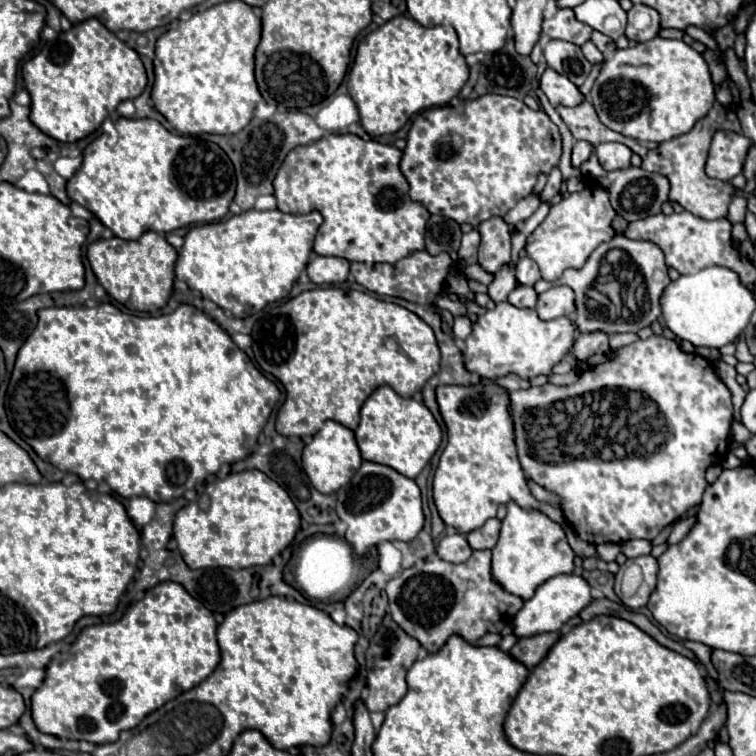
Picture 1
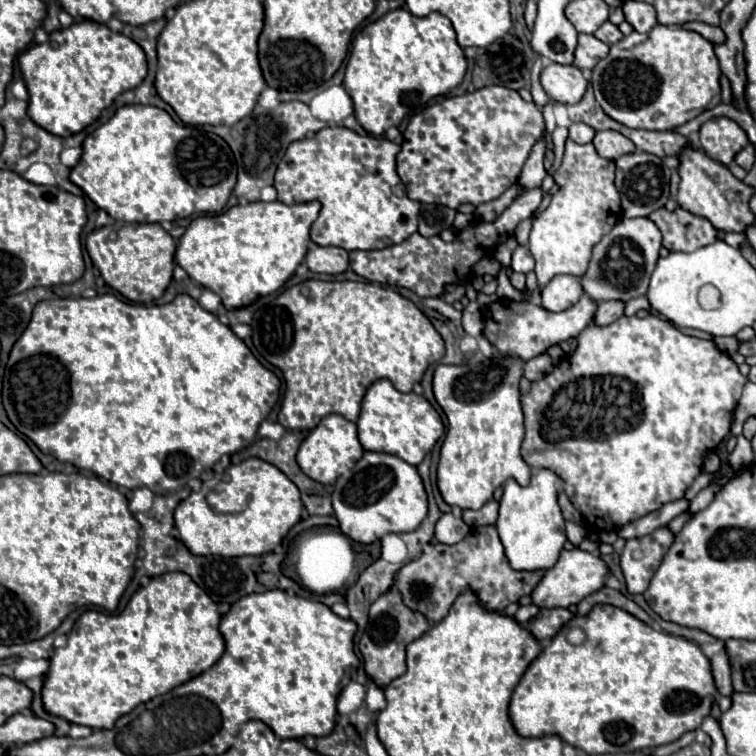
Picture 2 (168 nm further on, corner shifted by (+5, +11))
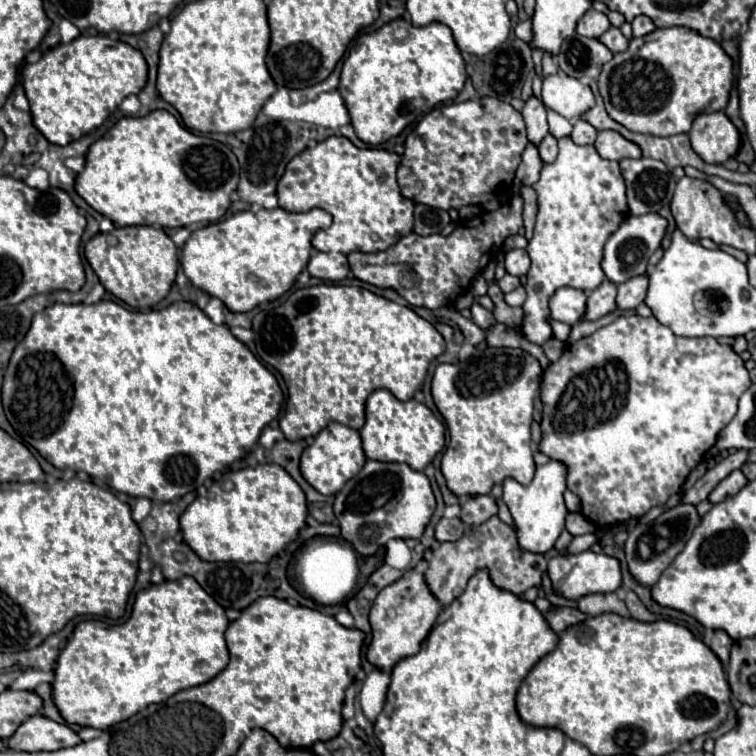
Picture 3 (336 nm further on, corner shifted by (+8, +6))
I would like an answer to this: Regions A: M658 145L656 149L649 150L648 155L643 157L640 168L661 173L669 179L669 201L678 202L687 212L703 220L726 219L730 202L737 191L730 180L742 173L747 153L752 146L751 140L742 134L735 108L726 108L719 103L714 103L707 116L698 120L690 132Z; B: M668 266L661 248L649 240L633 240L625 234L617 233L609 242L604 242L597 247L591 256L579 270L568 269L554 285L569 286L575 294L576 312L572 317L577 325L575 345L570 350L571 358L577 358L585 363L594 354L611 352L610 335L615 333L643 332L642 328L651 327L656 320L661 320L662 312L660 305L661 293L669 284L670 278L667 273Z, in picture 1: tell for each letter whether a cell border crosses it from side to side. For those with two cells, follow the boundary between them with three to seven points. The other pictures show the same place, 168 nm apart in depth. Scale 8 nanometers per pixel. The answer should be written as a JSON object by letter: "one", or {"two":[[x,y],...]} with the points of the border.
{"A":{"two":[[741,133],[720,129],[712,137],[707,151],[705,172],[711,177],[729,181]]},"B":{"two":[[578,331],[592,331],[599,328],[609,335]]}}

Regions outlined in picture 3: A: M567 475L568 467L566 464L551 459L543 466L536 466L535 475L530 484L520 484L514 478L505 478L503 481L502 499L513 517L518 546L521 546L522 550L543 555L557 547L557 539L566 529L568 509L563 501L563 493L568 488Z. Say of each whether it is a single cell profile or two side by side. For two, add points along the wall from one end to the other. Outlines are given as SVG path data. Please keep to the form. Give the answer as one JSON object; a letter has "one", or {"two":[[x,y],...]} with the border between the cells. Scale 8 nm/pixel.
{"A":"one"}

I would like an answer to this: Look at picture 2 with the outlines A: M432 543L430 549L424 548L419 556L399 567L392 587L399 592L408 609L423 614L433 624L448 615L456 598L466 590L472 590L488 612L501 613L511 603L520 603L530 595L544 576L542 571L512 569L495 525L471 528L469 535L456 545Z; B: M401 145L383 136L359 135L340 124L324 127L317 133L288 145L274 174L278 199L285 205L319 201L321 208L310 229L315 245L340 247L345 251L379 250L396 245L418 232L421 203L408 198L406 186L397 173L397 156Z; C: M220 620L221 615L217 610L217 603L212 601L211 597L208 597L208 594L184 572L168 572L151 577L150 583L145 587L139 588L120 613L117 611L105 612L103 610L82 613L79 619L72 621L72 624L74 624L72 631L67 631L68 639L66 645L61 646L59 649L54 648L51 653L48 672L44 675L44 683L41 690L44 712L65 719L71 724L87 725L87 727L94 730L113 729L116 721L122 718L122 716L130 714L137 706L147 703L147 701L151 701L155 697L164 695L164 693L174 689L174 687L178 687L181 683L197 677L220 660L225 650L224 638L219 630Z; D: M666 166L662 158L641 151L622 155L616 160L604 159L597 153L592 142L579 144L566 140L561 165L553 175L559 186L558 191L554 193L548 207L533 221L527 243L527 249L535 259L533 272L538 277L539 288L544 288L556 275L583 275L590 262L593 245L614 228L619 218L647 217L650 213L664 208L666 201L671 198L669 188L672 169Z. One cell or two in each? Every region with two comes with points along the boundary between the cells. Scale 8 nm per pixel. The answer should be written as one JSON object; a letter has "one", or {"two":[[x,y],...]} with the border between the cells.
{"A":"one","B":"one","C":"one","D":{"two":[[615,160],[614,184],[619,192],[622,216]]}}

